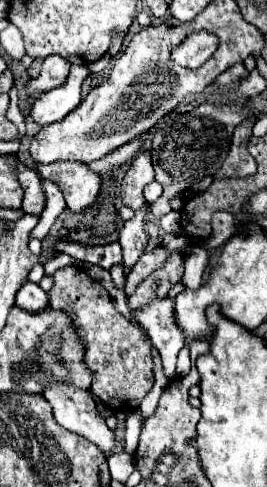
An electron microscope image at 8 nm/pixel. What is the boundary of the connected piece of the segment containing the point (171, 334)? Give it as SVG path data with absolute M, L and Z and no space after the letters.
M154 298L140 310L132 310L134 318L144 326L152 344L160 352L164 376L176 376L176 356L184 348L184 334L172 324L172 298Z

